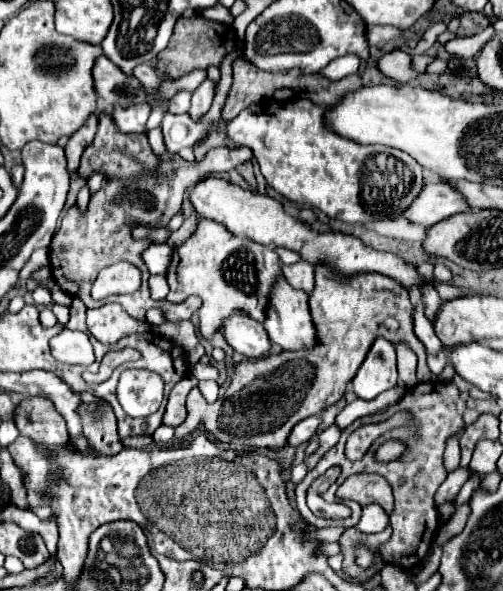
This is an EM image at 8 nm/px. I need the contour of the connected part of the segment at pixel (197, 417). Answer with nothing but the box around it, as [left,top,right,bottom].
[176,267,438,451]

